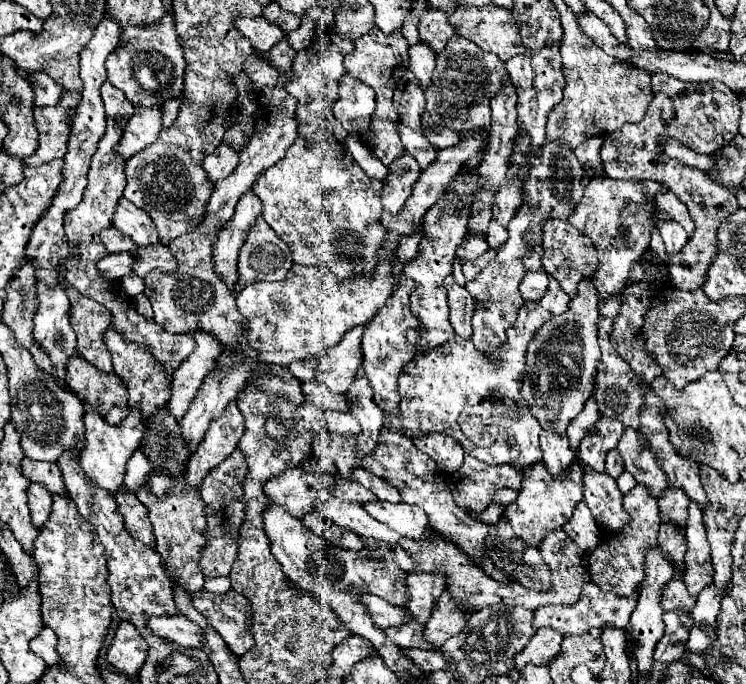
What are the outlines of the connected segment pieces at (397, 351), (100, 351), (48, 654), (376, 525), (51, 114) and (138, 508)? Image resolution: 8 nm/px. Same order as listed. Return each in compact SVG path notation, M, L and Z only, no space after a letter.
M415 231L413 235L405 237L399 245L397 251L397 261L395 261L395 279L397 279L397 287L391 299L387 299L385 307L379 309L379 313L367 323L365 333L363 333L363 369L365 375L373 387L373 399L375 403L385 411L385 421L387 417L395 417L395 413L399 413L399 393L395 389L399 373L403 371L403 365L407 365L407 361L411 361L411 357L415 357L415 349L411 349L411 343L407 341L407 329L419 329L421 325L415 321L415 315L410 309L410 295L416 289L416 283L403 275L403 265L413 259L419 253L419 241L423 239L421 231Z
M67 287L65 293L69 297L69 323L77 333L79 353L99 371L113 373L111 353L103 341L103 333L111 325L109 309L87 299L87 295L81 295L77 289Z
M43 627L43 631L39 633L39 637L35 637L31 641L31 651L39 657L43 657L47 661L49 667L55 667L59 665L59 655L57 655L57 637L55 633L49 629L49 627Z
M329 499L321 505L317 505L317 509L321 513L325 513L333 523L337 523L339 527L357 533L359 537L373 537L377 541L385 541L391 547L399 547L399 541L403 539L399 533L395 533L393 529L389 529L387 525L375 521L361 505L349 503L349 501L335 501Z
M63 91L59 105L55 107L33 107L35 129L39 133L37 151L25 159L25 165L39 167L41 163L63 159L67 153L67 139L71 133L69 111L81 101L81 91Z
M123 489L115 495L119 513L125 517L125 529L145 545L155 541L151 521L147 517L147 507L135 497L135 493L123 493Z

